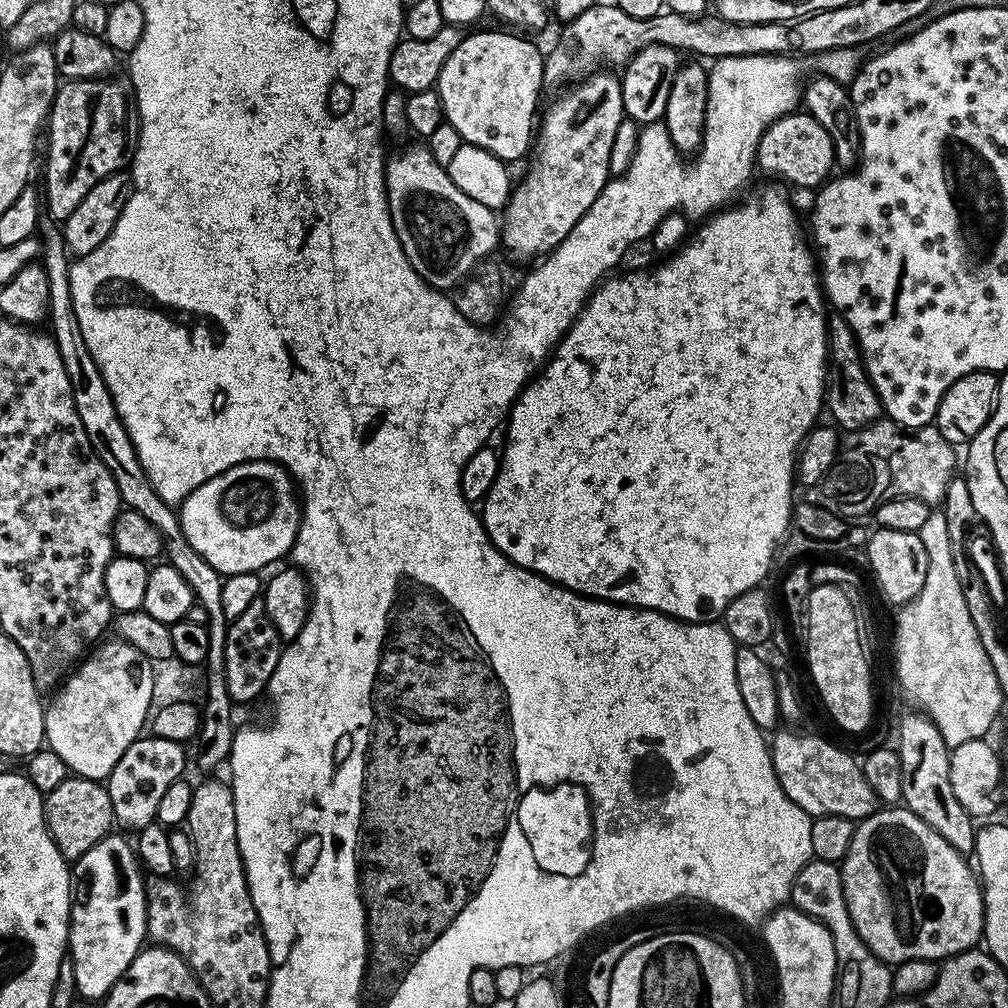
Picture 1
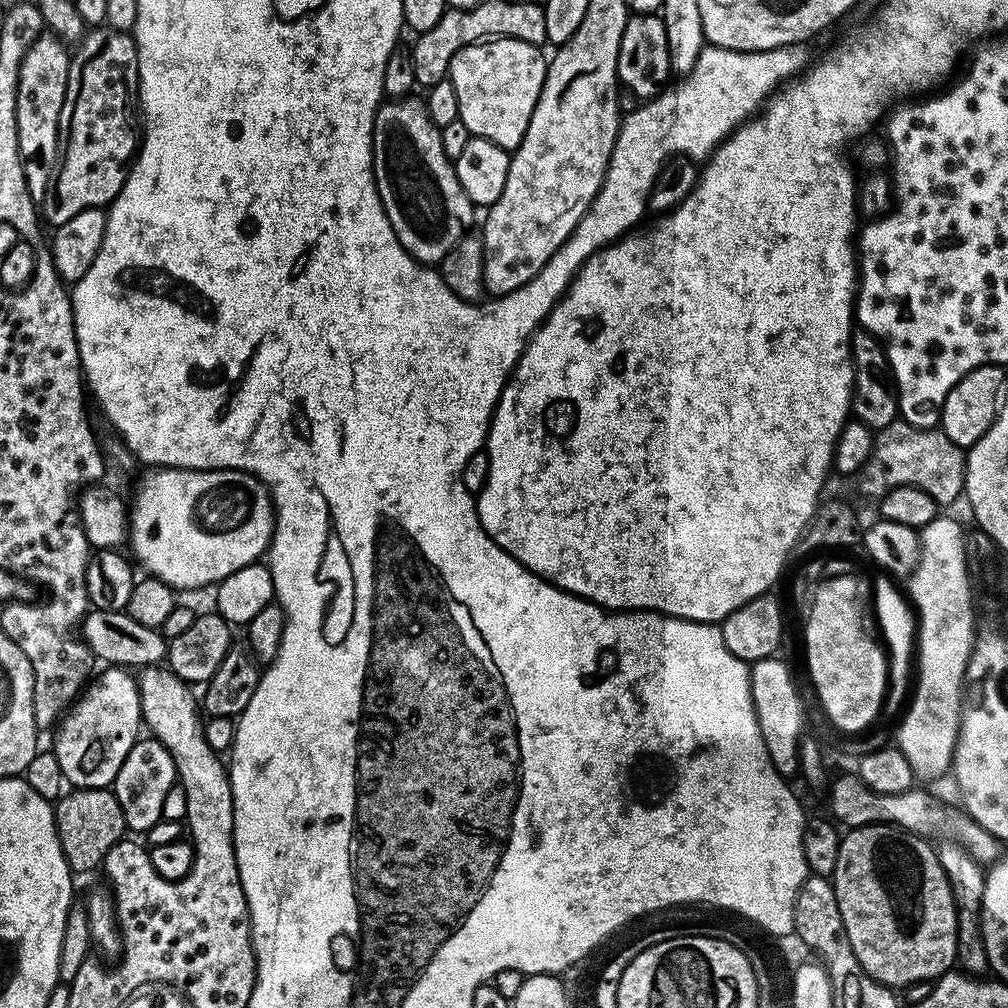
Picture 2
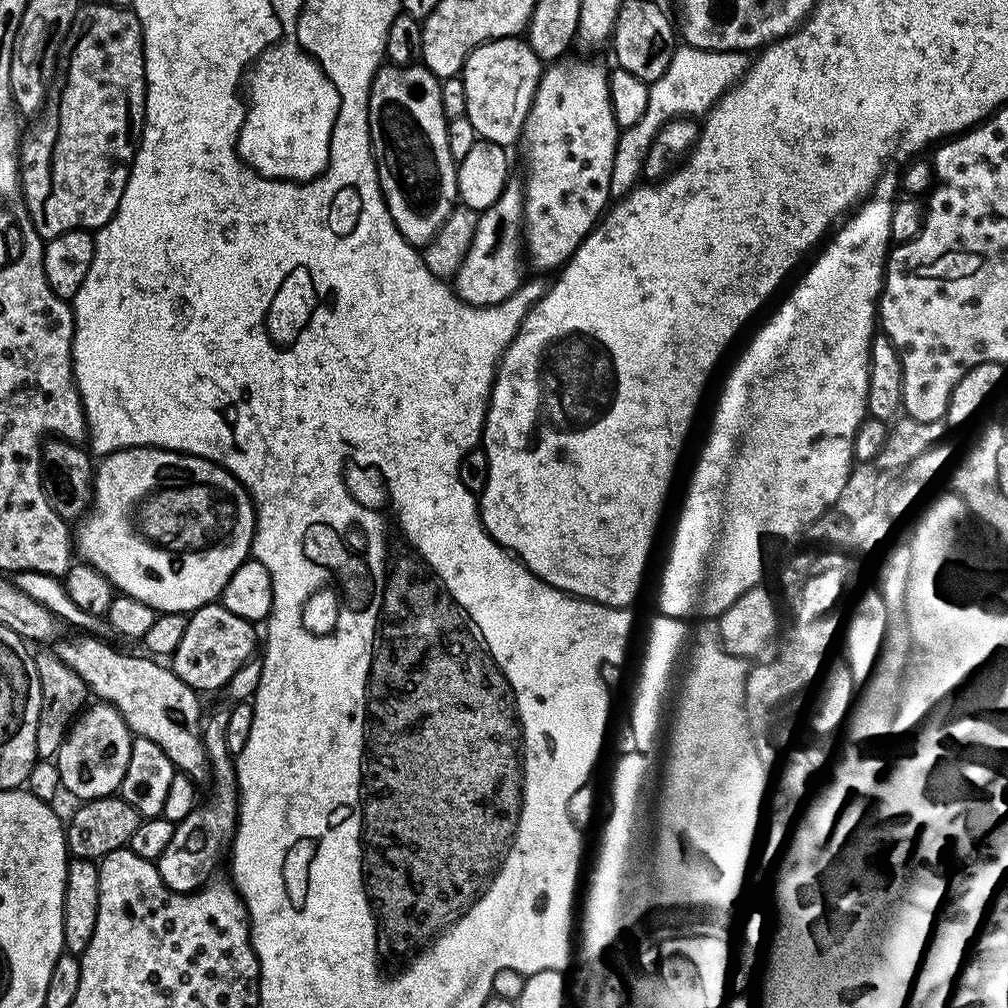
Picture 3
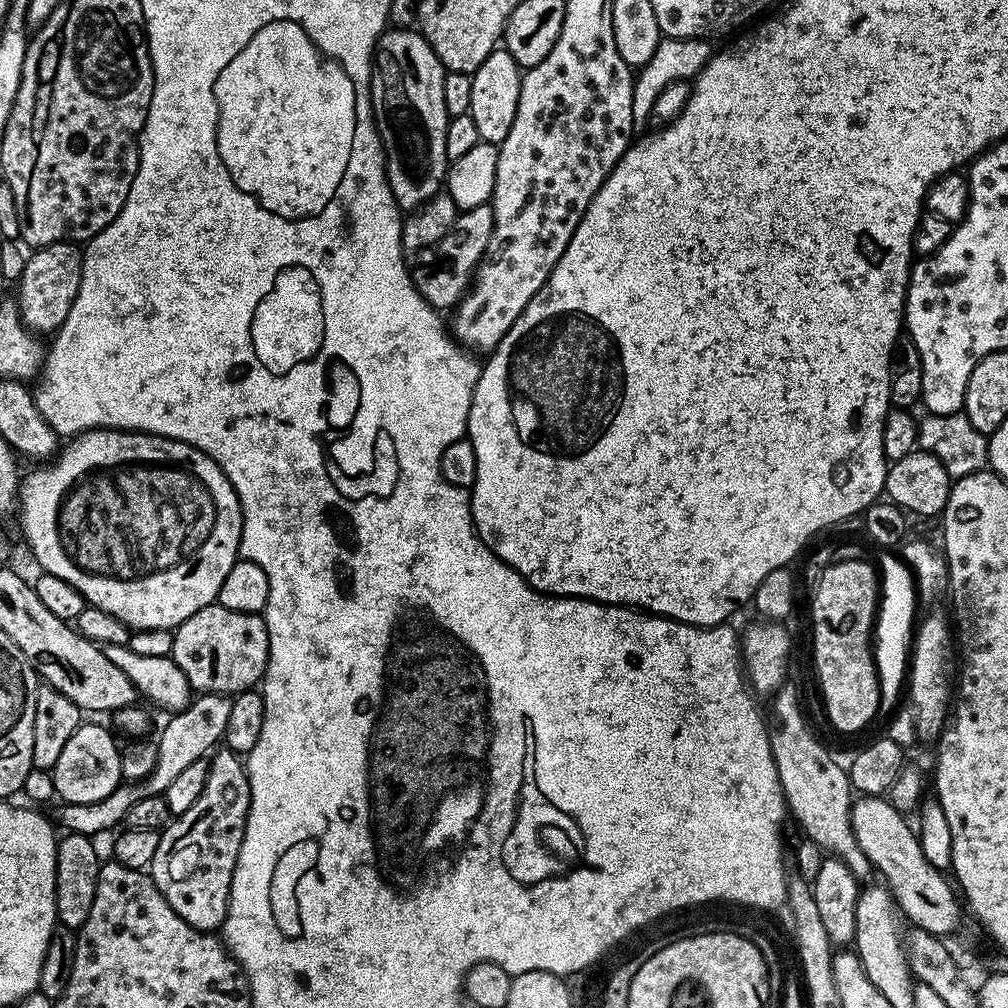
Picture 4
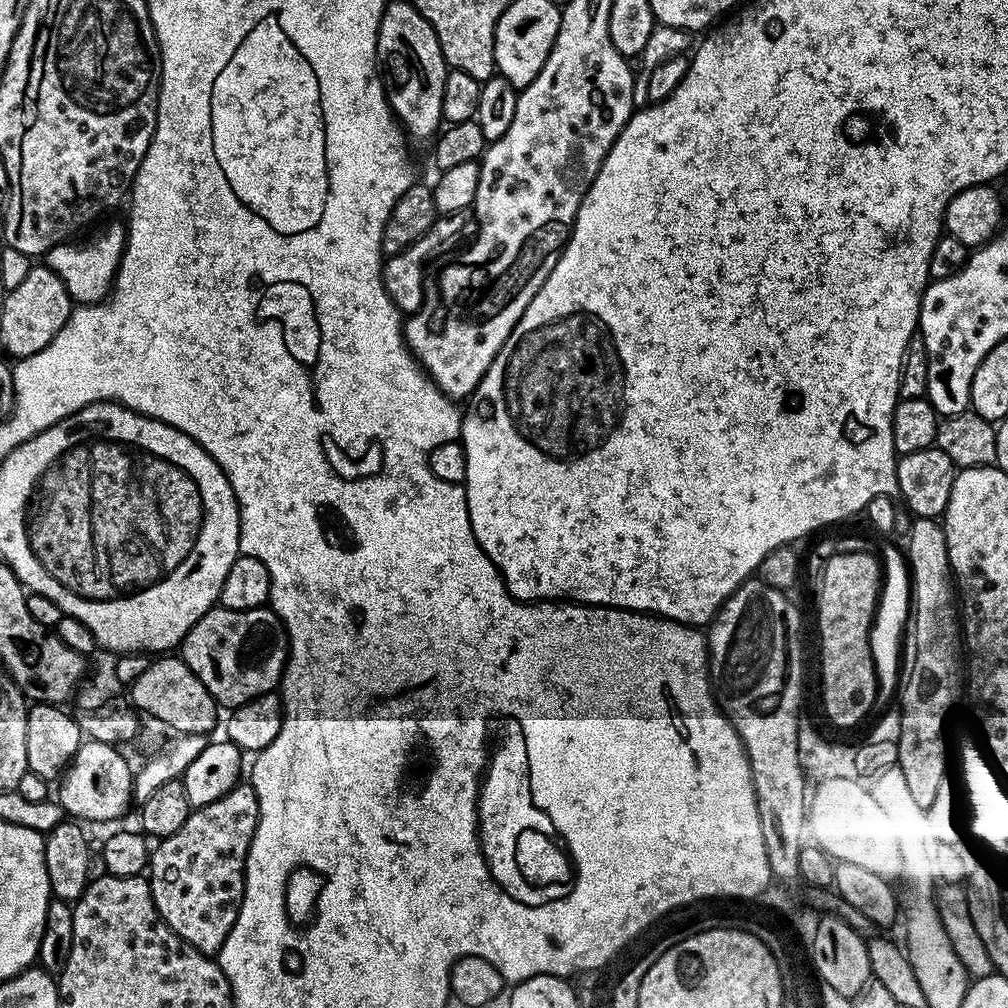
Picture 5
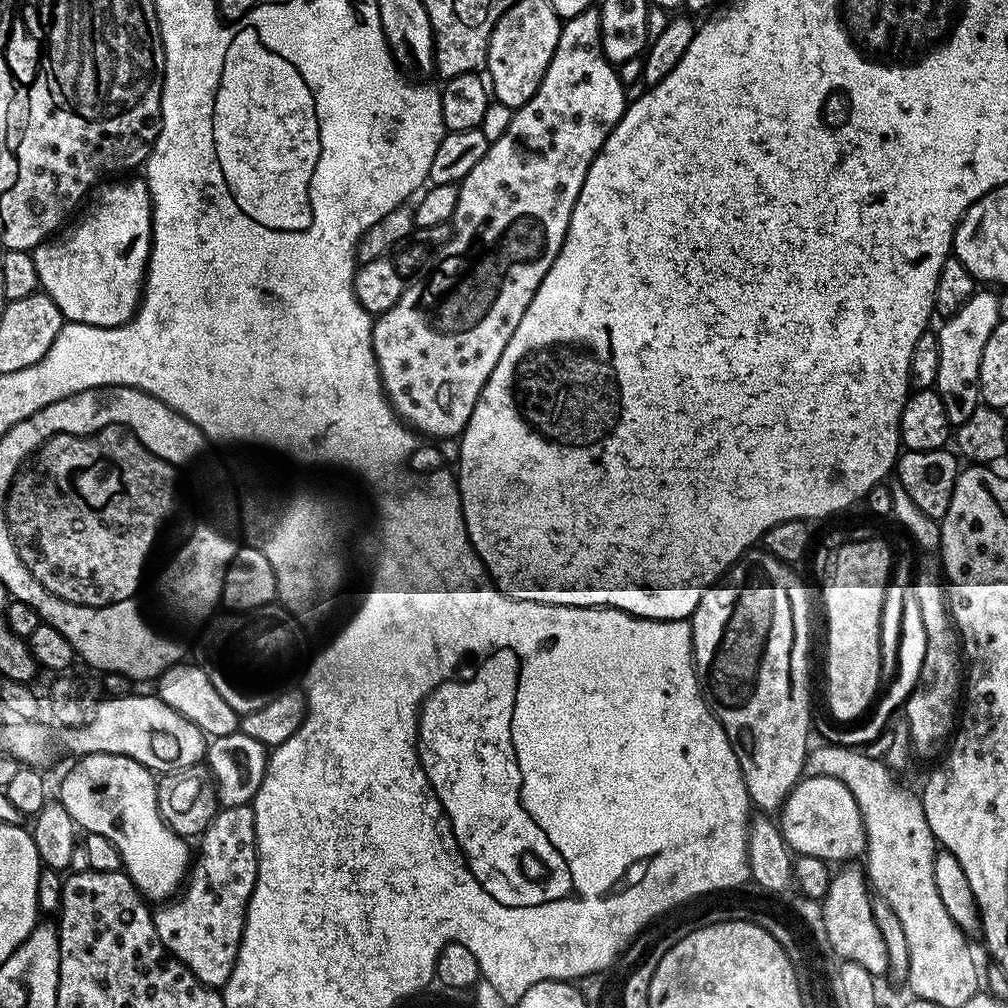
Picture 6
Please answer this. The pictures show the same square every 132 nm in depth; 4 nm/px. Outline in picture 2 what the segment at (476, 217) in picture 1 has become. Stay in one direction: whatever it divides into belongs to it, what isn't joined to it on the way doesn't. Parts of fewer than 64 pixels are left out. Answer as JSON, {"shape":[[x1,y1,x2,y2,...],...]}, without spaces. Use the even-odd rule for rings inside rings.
{"shape":[[411,94,403,99,381,103,372,127,372,173,376,179,380,201,394,226,398,242,402,242,404,249,421,264,436,266,471,229,468,227,472,224,474,205,458,182,453,161,448,160,446,150,442,150,440,129,430,118,427,103,415,98]]}

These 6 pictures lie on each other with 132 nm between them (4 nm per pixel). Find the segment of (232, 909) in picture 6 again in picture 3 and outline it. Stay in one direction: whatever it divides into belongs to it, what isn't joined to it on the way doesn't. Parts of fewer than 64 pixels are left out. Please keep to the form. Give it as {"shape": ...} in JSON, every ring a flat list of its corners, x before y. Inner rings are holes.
{"shape":[[227,703,220,704,212,713,207,713,202,724,204,753,208,755,212,797,195,808,186,819,179,821,174,830,174,838,162,850,158,861,158,876,164,885,176,892,195,892,213,879,220,851,236,835,236,821,240,815,240,787,236,784,236,762,233,753,226,746,226,726,230,726,232,708]]}

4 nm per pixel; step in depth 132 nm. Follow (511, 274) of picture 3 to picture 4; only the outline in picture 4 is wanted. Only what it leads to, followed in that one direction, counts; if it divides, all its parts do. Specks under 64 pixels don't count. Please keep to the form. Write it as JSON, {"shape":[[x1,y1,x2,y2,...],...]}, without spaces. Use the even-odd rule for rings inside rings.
{"shape":[[491,203,467,209,463,214,457,215,456,228,459,230,449,232,448,236,436,245,436,257,426,261,421,268,411,269,410,275,416,281,416,289,422,294,422,298,426,298,431,308,452,310,463,300,475,277,476,267,480,264,490,242,493,226,494,214],[461,230,464,232,460,232]]}

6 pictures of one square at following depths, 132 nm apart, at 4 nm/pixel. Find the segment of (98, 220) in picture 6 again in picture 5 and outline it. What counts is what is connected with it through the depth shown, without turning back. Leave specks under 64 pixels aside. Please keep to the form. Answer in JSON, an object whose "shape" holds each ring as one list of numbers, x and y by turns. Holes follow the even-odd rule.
{"shape":[[123,223,112,224,105,230,104,236,96,236,85,244,65,242,55,244,46,254,46,266,62,278,66,290,77,305,99,304,111,293,116,283,116,271,124,253,126,228]]}

